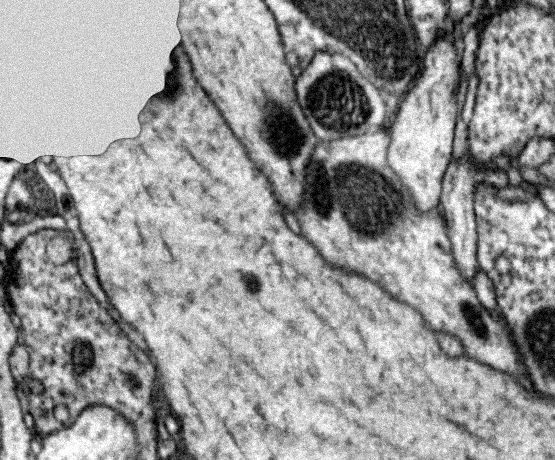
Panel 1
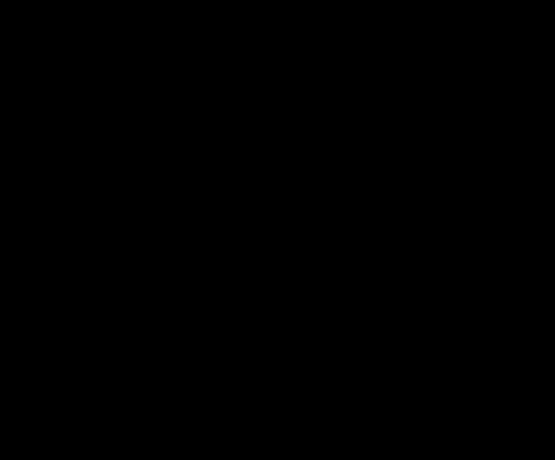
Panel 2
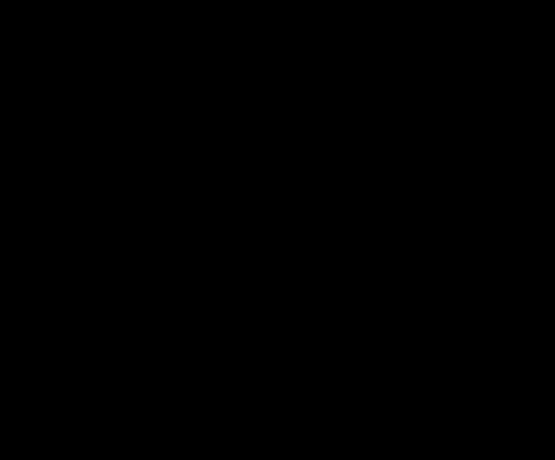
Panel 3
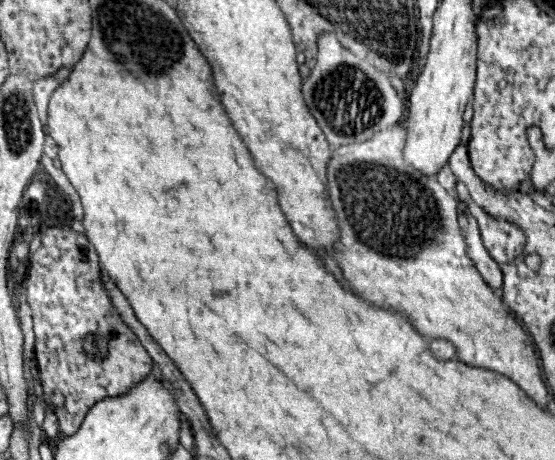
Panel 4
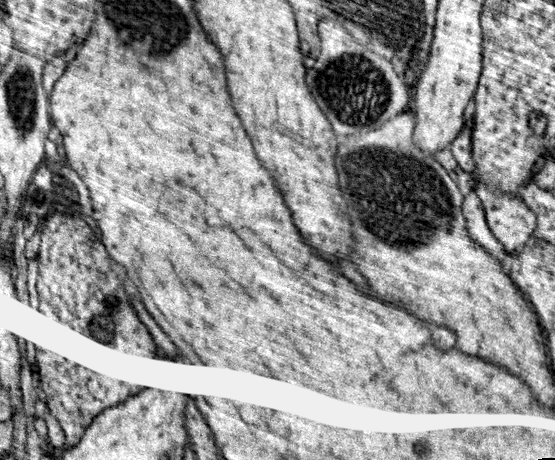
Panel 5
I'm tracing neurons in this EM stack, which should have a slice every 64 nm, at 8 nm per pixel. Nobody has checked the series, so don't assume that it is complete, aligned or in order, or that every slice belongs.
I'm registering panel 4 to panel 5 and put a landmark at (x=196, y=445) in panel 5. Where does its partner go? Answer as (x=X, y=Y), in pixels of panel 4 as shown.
(x=199, y=431)

